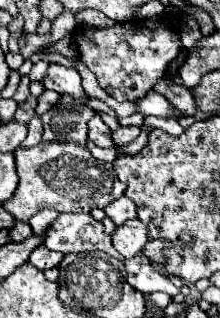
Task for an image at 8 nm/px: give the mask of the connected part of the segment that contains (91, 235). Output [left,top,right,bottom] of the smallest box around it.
[44,214,120,258]

